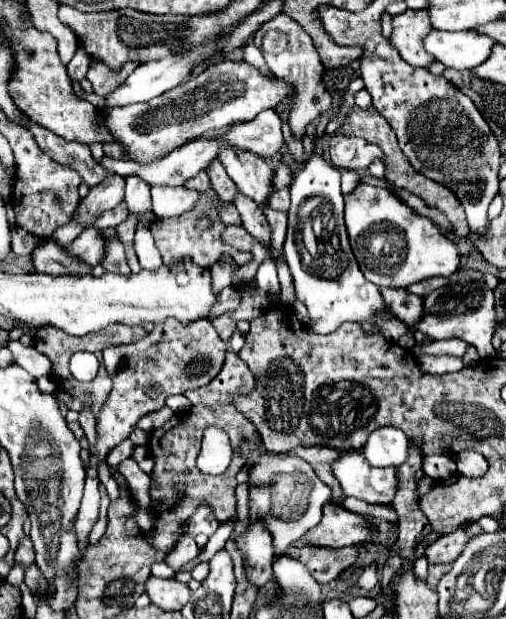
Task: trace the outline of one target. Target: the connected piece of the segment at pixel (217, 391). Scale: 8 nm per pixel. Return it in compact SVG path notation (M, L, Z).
M228 349L224 369L218 373L216 379L212 379L204 389L194 389L184 393L192 405L206 405L210 409L218 409L222 405L232 405L234 397L246 395L254 389L254 375L248 369L248 365Z

